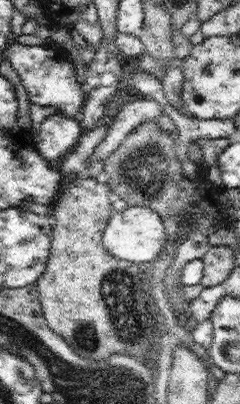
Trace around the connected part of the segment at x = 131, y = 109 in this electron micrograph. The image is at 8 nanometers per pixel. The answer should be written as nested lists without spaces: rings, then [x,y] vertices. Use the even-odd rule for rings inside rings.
[[[143,96],[132,98],[122,106],[122,110],[116,115],[111,127],[107,129],[104,140],[99,143],[97,149],[94,149],[88,162],[92,164],[96,161],[106,160],[118,149],[128,133],[138,128],[140,124],[154,121],[156,116],[160,116],[160,114],[164,114],[162,105],[155,99]]]

